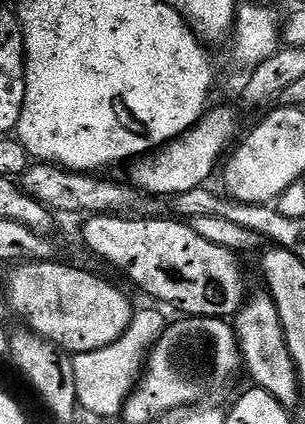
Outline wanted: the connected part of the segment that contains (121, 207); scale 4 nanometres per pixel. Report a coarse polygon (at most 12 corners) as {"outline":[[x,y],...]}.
{"outline":[[49,162],[21,186],[57,214],[151,214],[128,183]]}

